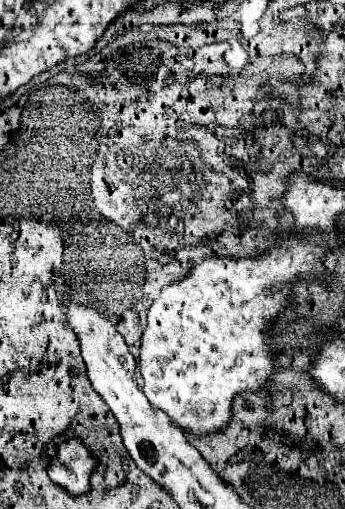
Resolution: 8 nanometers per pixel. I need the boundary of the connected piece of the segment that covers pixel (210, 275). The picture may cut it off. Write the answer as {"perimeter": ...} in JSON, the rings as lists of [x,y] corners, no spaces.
{"perimeter":[[[293,240],[293,242],[281,242],[279,248],[267,252],[263,256],[257,256],[257,258],[227,258],[227,256],[225,258],[207,258],[201,264],[197,264],[185,280],[181,280],[179,284],[163,288],[159,298],[149,308],[147,326],[145,326],[145,332],[143,332],[143,338],[141,338],[141,374],[143,374],[143,380],[145,380],[143,392],[149,398],[149,402],[155,408],[163,410],[171,418],[171,422],[175,422],[177,426],[181,426],[183,430],[189,430],[193,434],[211,434],[211,432],[219,430],[223,424],[227,424],[229,418],[231,418],[231,414],[229,414],[231,412],[231,402],[237,394],[247,392],[247,390],[259,392],[267,382],[271,382],[273,348],[269,346],[269,340],[267,340],[267,328],[275,318],[279,318],[279,314],[283,310],[289,308],[289,304],[291,304],[291,282],[295,280],[295,276],[301,274],[301,272],[311,272],[311,274],[321,274],[323,272],[321,258],[327,250],[329,250],[329,246],[321,246],[321,252],[311,252],[309,244]]]}

